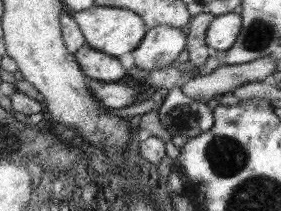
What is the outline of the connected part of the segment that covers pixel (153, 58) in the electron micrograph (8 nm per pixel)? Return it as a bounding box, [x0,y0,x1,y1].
[134,25,186,71]

